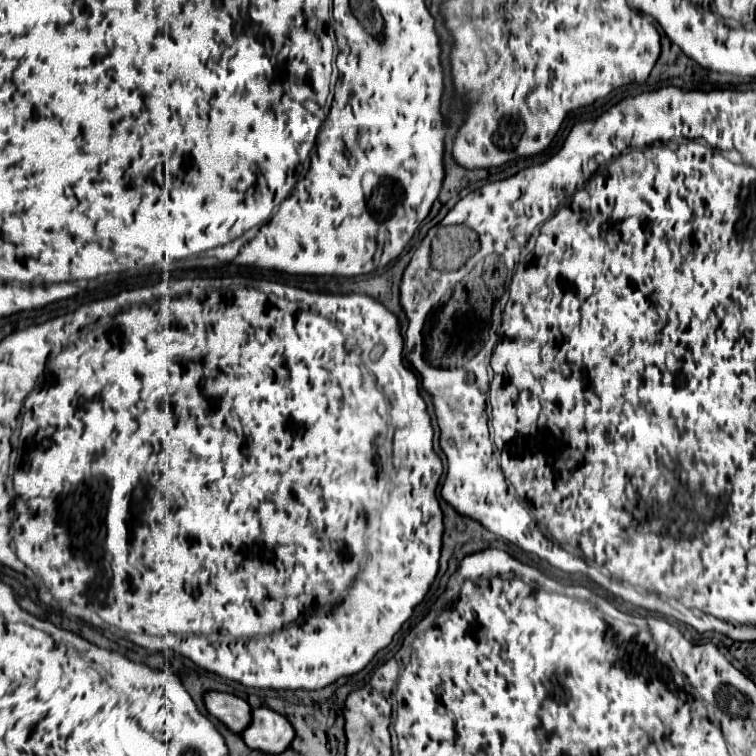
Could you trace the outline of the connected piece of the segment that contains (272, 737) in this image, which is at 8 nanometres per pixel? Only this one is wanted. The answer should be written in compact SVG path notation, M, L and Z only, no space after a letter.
M258 707L252 713L252 723L242 733L242 739L246 739L248 747L258 751L282 753L290 747L294 735L296 731L288 719L268 707Z

